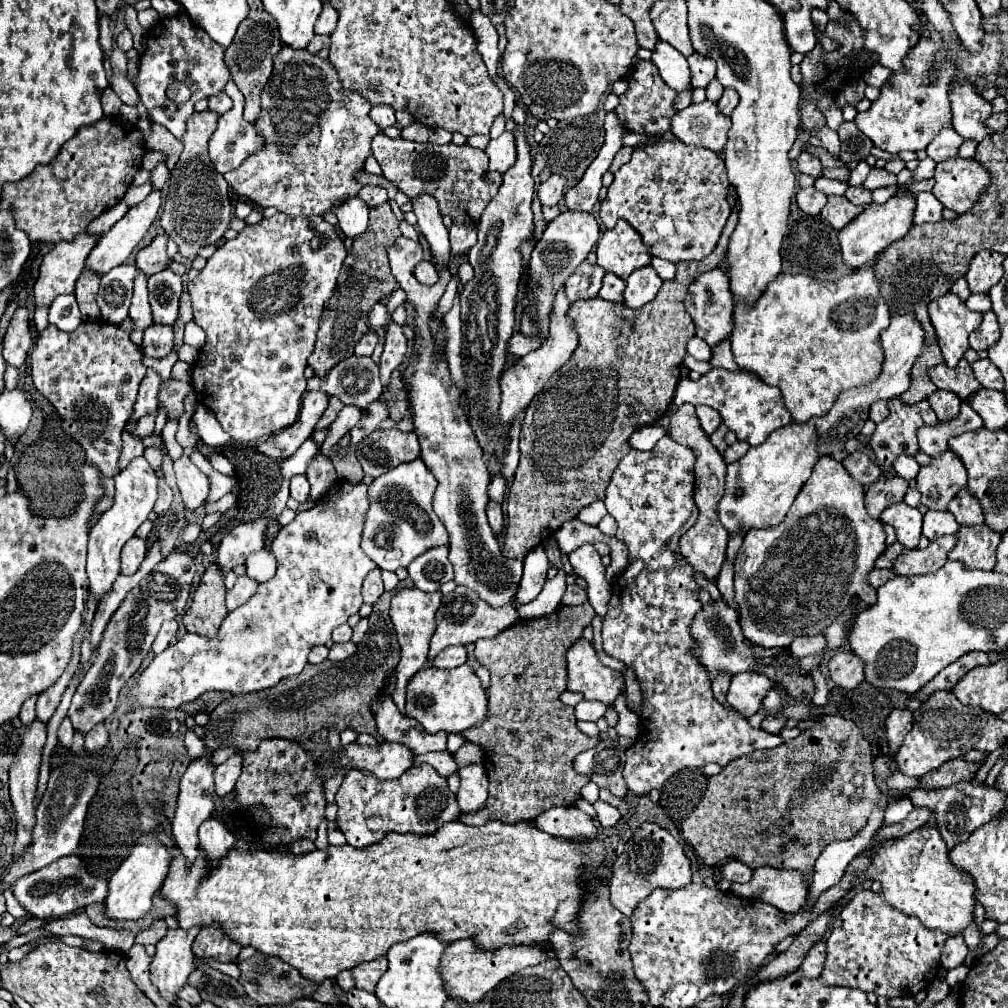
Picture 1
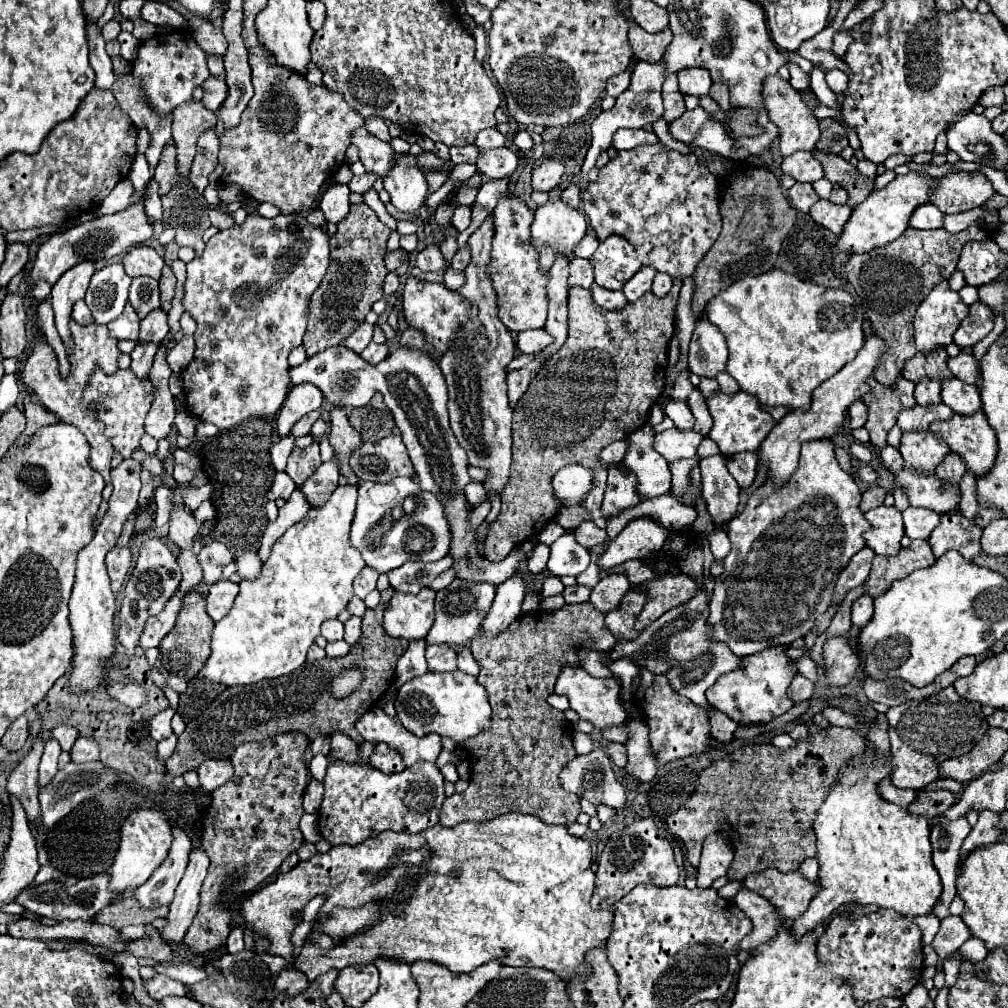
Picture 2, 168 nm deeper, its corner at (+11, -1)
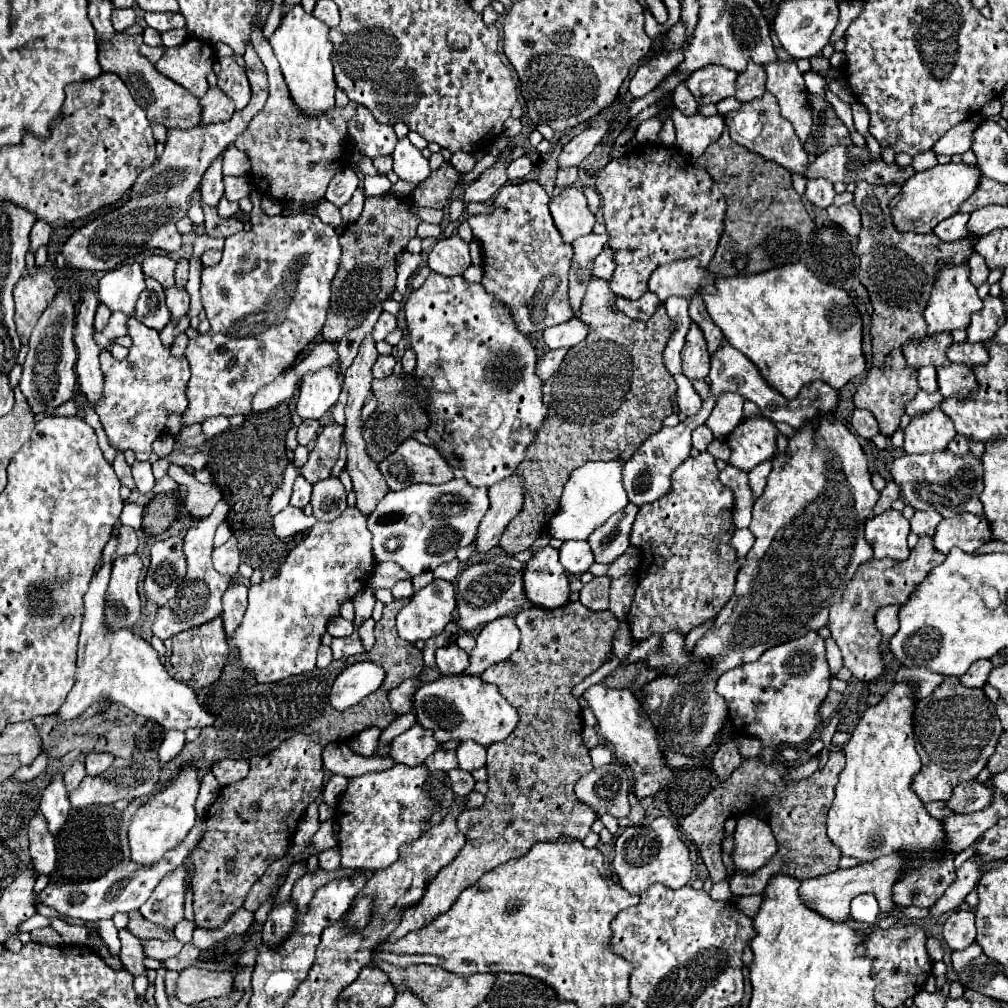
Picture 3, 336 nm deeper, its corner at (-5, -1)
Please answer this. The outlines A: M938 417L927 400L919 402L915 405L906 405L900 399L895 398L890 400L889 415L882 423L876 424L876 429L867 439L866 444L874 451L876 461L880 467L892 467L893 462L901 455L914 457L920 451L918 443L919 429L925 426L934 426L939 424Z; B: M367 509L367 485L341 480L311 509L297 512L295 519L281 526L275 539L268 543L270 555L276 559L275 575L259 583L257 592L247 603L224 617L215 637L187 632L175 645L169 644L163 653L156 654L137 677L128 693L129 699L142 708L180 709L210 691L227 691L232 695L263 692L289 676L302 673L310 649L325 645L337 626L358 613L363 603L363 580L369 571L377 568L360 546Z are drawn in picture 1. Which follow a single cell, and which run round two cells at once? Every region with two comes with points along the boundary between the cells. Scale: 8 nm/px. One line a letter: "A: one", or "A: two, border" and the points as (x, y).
A: one
B: one

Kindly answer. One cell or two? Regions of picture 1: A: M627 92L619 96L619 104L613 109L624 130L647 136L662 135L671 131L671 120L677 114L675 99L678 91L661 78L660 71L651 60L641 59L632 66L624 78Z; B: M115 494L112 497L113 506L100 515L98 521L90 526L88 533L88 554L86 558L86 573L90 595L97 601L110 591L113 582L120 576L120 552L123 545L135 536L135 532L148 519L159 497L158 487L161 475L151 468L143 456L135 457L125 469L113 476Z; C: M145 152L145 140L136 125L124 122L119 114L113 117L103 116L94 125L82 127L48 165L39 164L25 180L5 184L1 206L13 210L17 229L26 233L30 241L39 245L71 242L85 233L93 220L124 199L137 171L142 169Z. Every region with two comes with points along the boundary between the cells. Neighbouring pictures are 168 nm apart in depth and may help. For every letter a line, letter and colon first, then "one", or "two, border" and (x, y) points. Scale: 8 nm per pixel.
A: one
B: one
C: one

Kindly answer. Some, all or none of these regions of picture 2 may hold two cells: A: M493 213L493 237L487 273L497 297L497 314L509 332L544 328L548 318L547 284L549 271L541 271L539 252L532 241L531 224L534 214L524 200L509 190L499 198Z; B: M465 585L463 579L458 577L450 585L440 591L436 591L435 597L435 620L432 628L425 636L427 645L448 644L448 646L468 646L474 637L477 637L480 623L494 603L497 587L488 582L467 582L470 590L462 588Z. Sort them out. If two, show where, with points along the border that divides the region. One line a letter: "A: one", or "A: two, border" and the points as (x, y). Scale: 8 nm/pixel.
A: one
B: one

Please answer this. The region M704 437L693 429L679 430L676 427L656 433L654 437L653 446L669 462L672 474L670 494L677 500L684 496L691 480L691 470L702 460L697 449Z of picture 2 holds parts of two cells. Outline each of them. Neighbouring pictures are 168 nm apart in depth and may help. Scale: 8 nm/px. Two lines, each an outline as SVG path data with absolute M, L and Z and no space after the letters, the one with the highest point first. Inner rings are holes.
M672 427L654 437L653 446L656 451L671 463L675 460L692 459L697 455L698 445L705 436L695 430L679 430Z
M697 454L692 459L677 459L669 463L668 468L671 472L670 474L672 474L671 496L674 496L677 500L684 496L686 488L691 480L689 477L691 470L695 465L699 465L700 460L702 460L702 458Z

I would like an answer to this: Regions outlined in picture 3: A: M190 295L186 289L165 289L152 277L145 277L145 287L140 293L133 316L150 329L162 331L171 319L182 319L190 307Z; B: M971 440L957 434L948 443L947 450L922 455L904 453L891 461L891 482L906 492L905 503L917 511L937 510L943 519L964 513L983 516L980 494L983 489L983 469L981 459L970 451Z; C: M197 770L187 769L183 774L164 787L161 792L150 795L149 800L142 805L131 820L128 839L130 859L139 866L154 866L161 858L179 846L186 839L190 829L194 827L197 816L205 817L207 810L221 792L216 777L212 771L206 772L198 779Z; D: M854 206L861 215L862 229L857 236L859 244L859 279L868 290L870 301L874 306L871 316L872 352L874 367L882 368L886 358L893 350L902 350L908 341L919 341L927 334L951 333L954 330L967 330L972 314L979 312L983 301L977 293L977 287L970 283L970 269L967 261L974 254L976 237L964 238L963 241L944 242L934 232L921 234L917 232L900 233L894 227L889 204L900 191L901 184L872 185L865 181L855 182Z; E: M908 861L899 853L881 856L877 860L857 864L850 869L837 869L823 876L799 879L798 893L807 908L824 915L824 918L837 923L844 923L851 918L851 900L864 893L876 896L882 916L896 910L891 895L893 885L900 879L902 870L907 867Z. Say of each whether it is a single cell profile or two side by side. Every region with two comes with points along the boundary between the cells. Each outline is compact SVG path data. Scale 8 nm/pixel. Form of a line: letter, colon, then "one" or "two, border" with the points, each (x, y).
A: two, border (165, 289), (165, 305), (171, 318)
B: two, border (947, 450), (949, 449), (956, 455), (971, 453)
C: two, border (200, 780), (194, 803), (194, 810), (197, 815)
D: two, border (966, 263), (944, 265), (937, 273), (929, 298), (923, 309), (923, 317), (928, 333)
E: one

